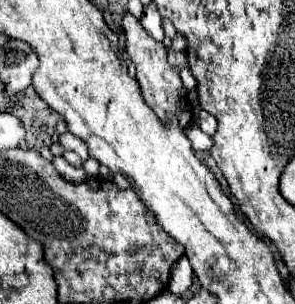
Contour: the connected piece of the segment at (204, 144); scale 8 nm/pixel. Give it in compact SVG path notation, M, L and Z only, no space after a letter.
M194 123L186 127L186 133L188 133L188 139L192 141L192 149L194 149L196 153L198 153L198 151L202 151L202 153L212 151L212 147L214 147L214 139L212 139L210 135L206 135L204 131L200 131Z

